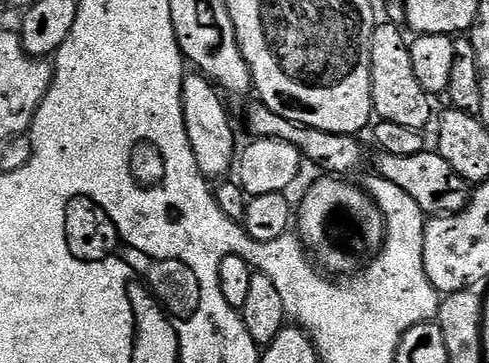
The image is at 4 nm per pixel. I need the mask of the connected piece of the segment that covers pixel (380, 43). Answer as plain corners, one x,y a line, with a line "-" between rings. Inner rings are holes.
381,21
376,27
370,40
370,68
372,69
372,108
375,117
381,122
390,124
403,124
406,128
424,130
427,122
433,121
432,102
433,99
418,84
418,76
414,72
414,63
410,60
410,42
406,37
405,31
395,26
392,22

